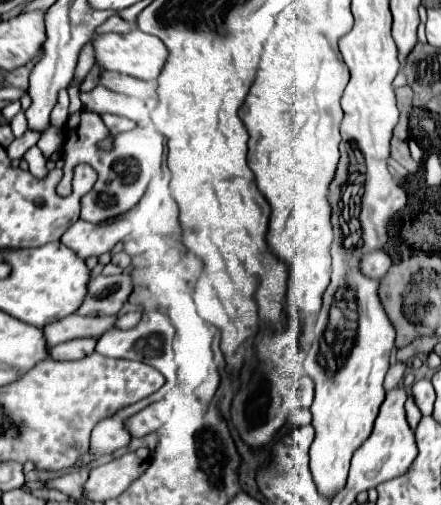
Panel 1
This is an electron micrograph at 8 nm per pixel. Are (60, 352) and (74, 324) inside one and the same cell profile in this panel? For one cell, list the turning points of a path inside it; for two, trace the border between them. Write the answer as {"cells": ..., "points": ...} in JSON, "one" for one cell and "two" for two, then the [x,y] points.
{"cells":"two","points":[[50,348],[54,347],[55,345],[59,345],[59,343],[66,343],[67,341],[72,341],[73,339],[95,338],[97,340]]}

